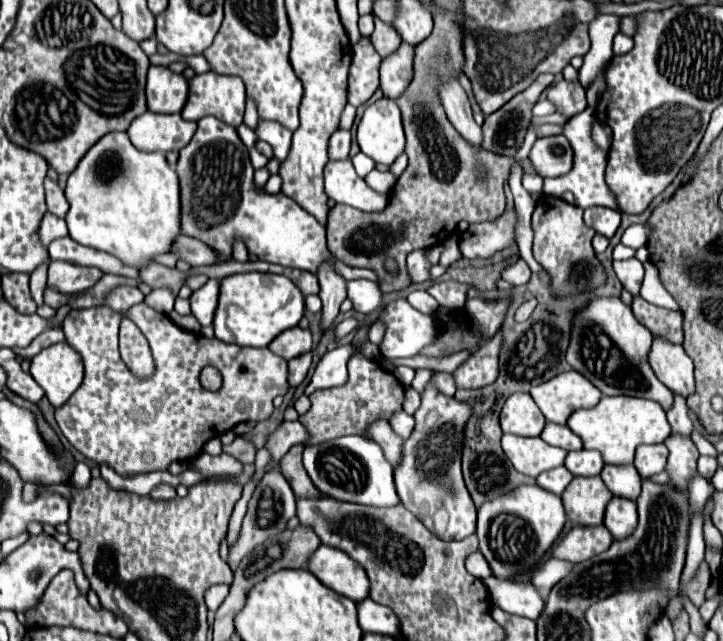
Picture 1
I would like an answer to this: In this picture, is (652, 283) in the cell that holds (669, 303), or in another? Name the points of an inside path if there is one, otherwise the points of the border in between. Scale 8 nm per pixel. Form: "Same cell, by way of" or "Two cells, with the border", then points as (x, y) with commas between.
Same cell, by way of (659, 293)

